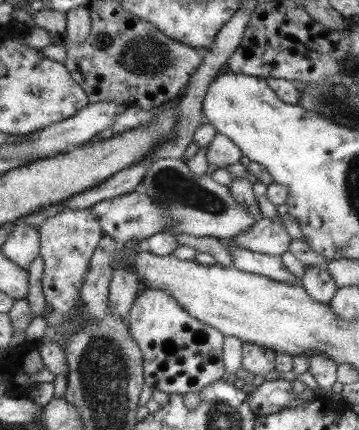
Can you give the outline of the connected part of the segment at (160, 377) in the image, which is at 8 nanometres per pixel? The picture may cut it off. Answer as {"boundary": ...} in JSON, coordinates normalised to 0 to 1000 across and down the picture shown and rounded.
{"boundary":[[[404,670],[387,688],[376,688],[359,730],[348,740],[348,758],[359,763],[359,777],[387,800],[393,819],[404,823],[404,893],[415,893],[426,907],[443,907],[454,916],[538,916],[582,898],[582,888],[604,888],[604,879],[621,874],[616,851],[616,795],[621,781],[610,767],[565,753],[560,744],[538,740],[476,684],[432,670]]]}

